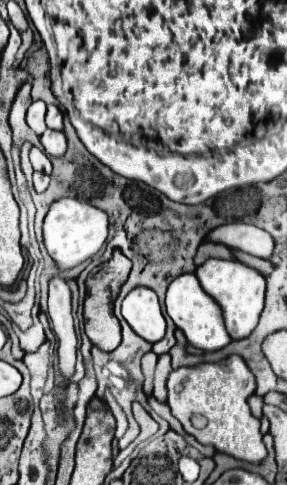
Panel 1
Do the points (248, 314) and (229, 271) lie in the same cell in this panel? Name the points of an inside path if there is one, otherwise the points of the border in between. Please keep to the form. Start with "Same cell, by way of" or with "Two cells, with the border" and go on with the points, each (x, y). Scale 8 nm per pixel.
Same cell, by way of (235, 293)

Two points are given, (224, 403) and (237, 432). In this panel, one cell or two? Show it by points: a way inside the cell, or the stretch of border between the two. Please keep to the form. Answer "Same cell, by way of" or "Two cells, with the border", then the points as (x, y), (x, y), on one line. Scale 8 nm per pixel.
Same cell, by way of (228, 418)

